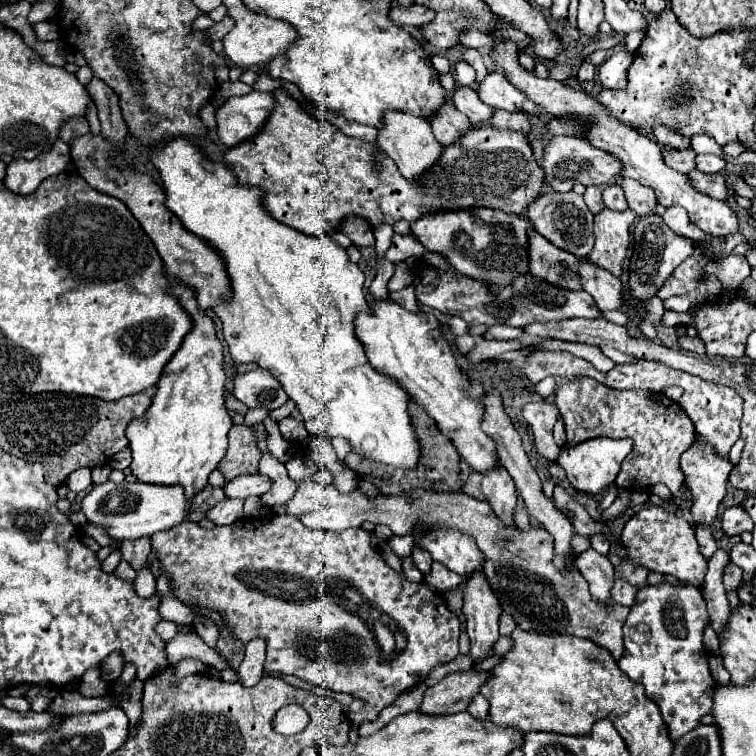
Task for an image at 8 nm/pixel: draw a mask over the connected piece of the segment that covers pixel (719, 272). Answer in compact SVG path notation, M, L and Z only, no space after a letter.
M729 253L721 263L709 265L705 271L717 275L717 279L723 283L723 293L735 293L735 289L743 283L743 279L749 277L751 267L745 255Z

